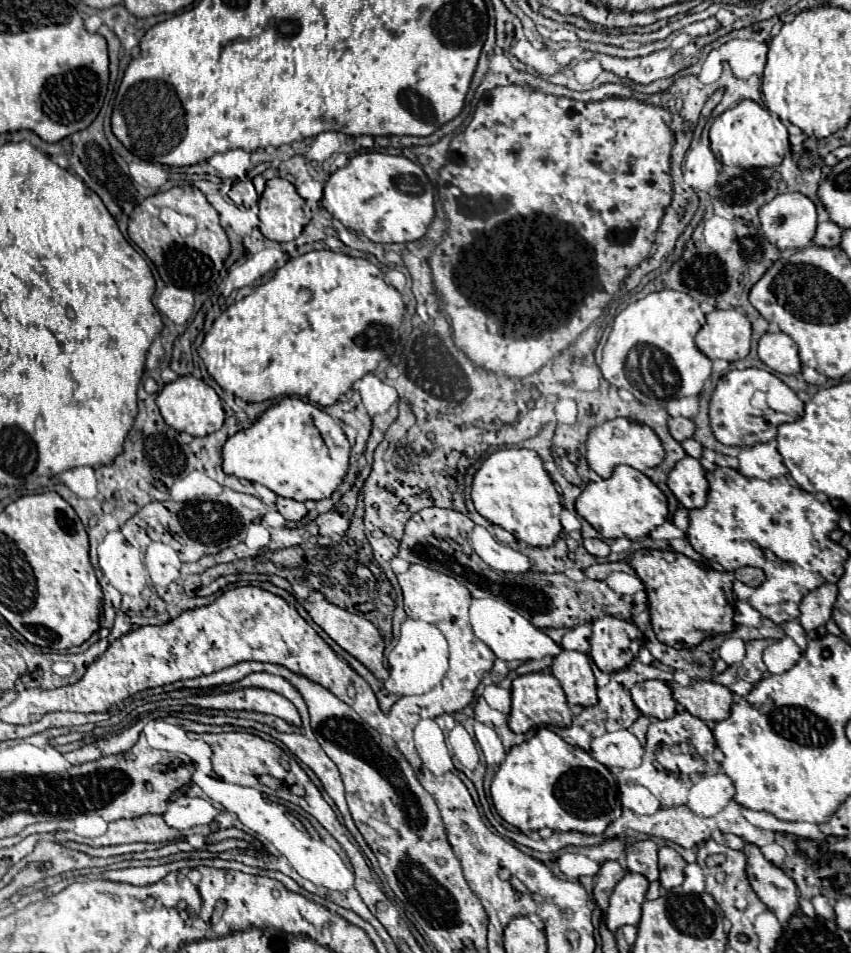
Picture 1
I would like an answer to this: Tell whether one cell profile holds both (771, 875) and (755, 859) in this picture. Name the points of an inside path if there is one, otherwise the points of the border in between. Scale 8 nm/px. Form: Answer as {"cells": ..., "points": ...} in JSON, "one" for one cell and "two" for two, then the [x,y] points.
{"cells":"one","points":[[763,875]]}

